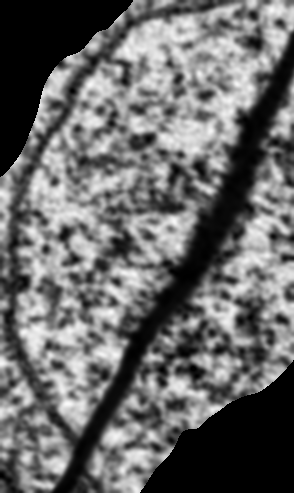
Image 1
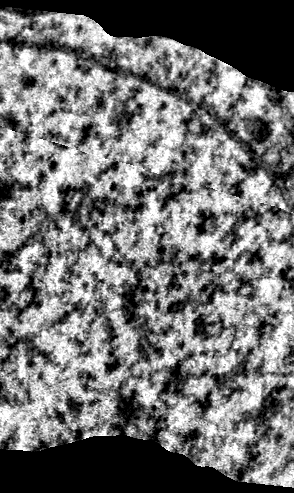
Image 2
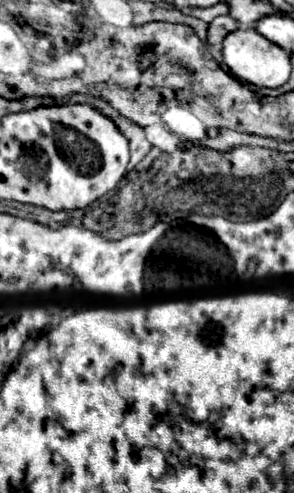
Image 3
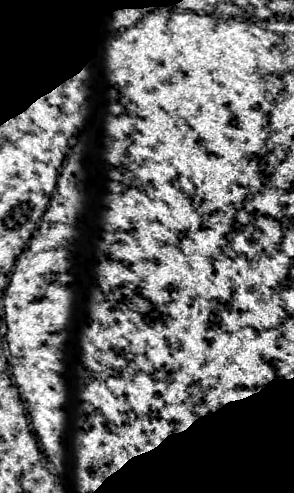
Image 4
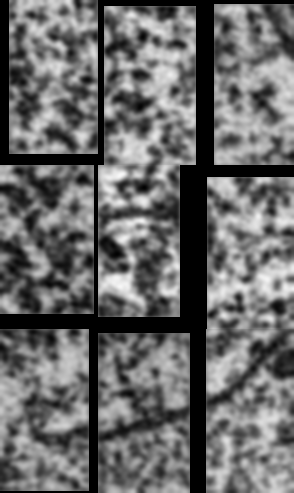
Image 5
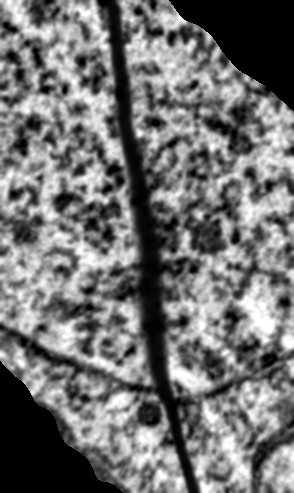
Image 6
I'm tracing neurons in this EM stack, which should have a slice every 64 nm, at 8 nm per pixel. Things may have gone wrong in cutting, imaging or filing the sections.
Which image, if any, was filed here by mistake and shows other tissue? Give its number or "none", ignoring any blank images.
3

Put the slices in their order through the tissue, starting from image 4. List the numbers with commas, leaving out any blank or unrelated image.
4, 5, 1, 2, 6

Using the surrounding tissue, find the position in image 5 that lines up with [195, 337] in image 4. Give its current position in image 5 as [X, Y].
[11, 221]

